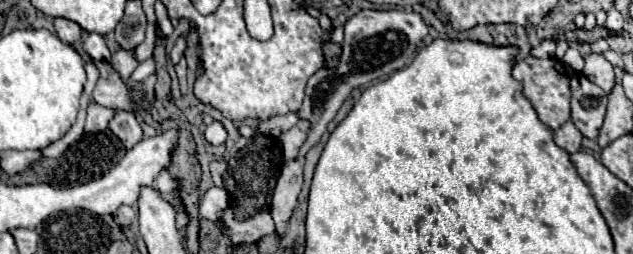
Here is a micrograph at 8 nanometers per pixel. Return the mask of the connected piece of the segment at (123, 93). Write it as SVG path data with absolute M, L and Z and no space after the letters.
M95 61L97 69L99 69L99 81L95 85L93 91L93 99L95 103L109 107L109 109L123 109L129 113L137 113L141 109L141 101L145 99L145 91L143 89L133 89L129 87L121 75L111 67L111 63L107 61Z

